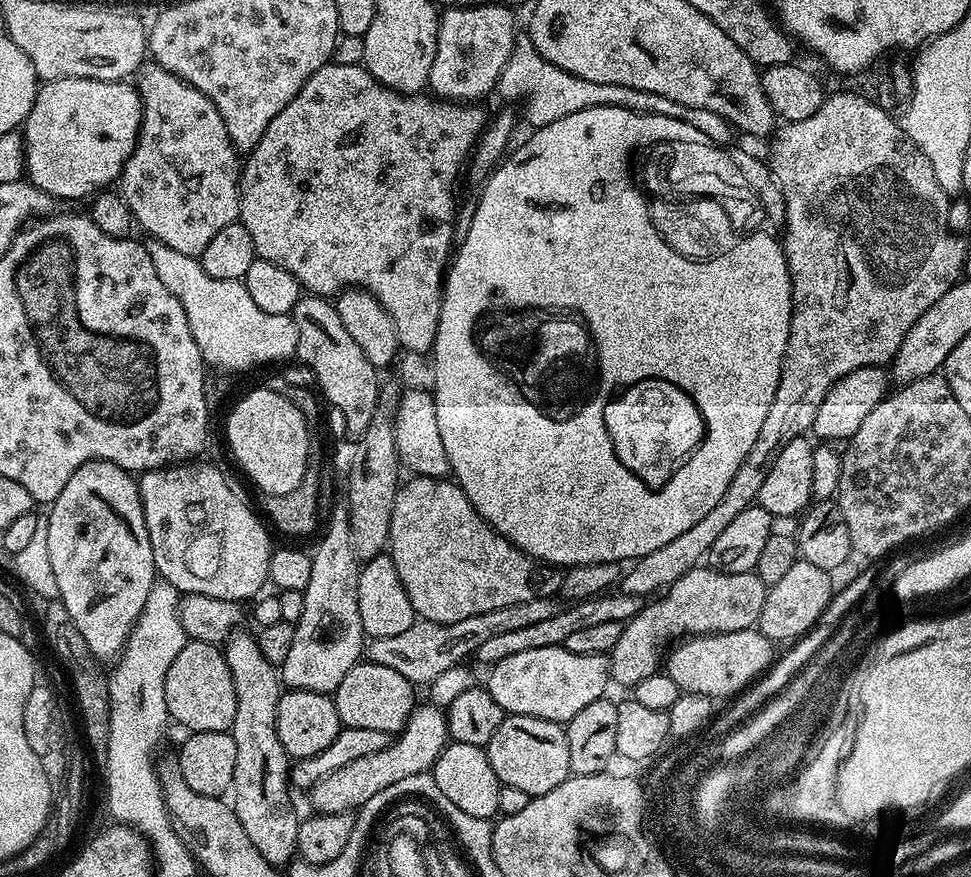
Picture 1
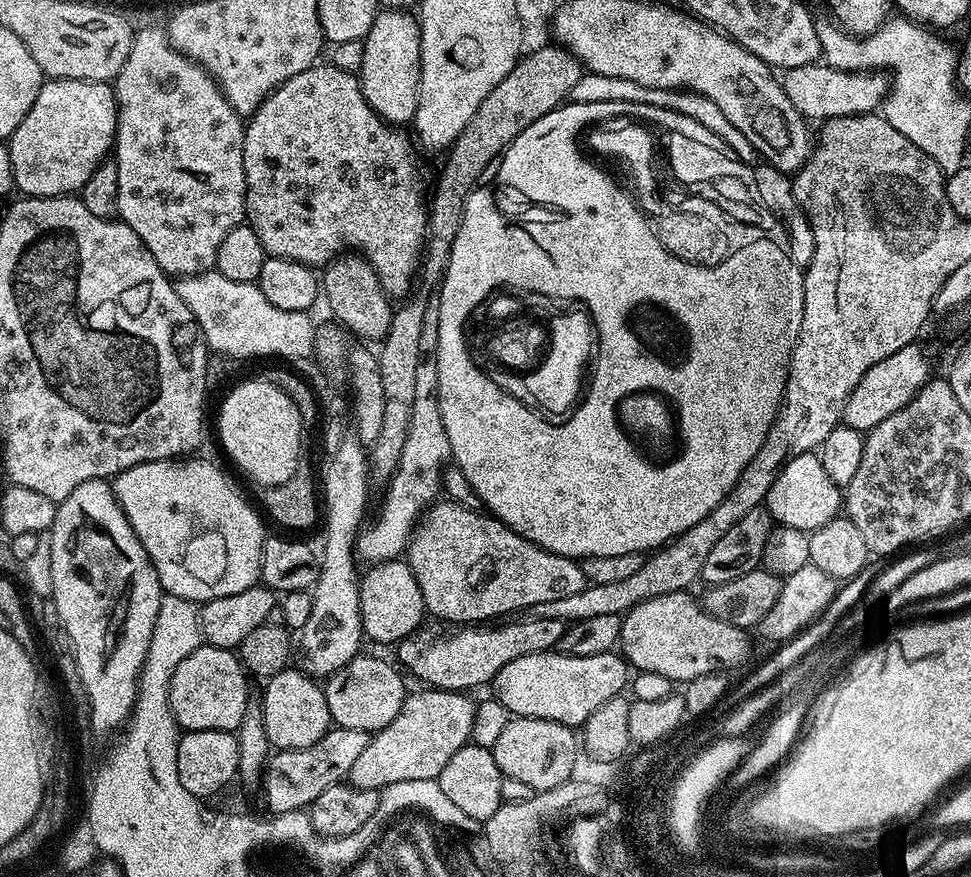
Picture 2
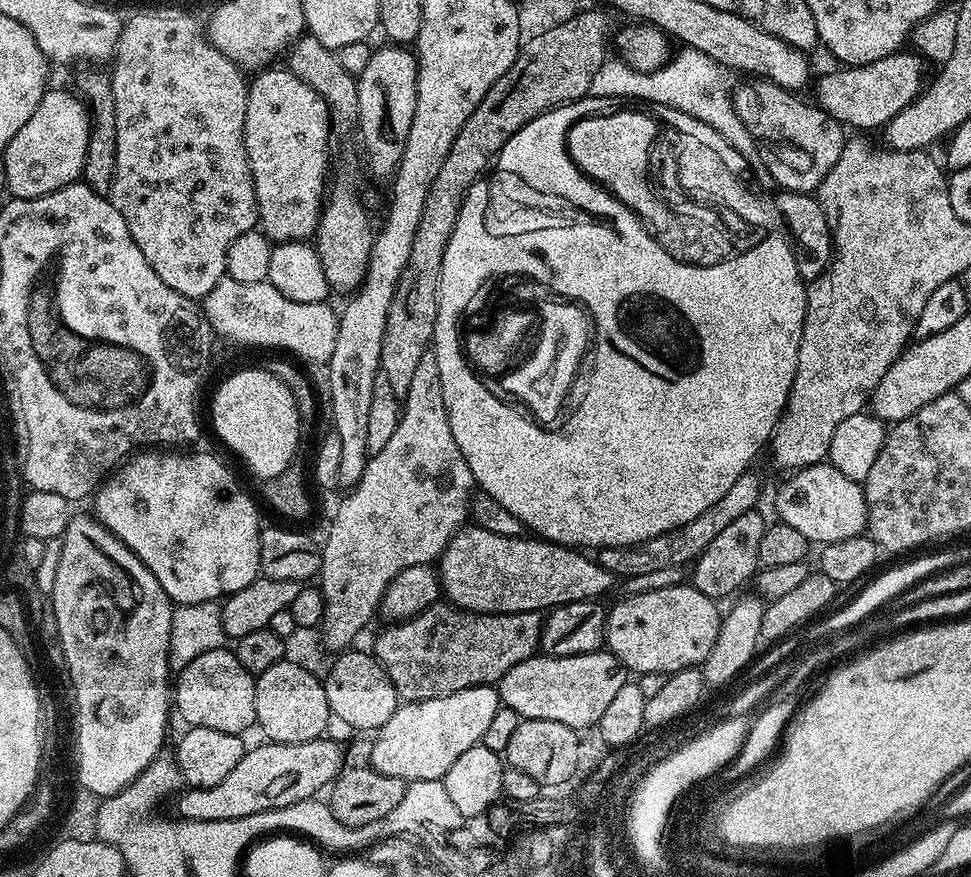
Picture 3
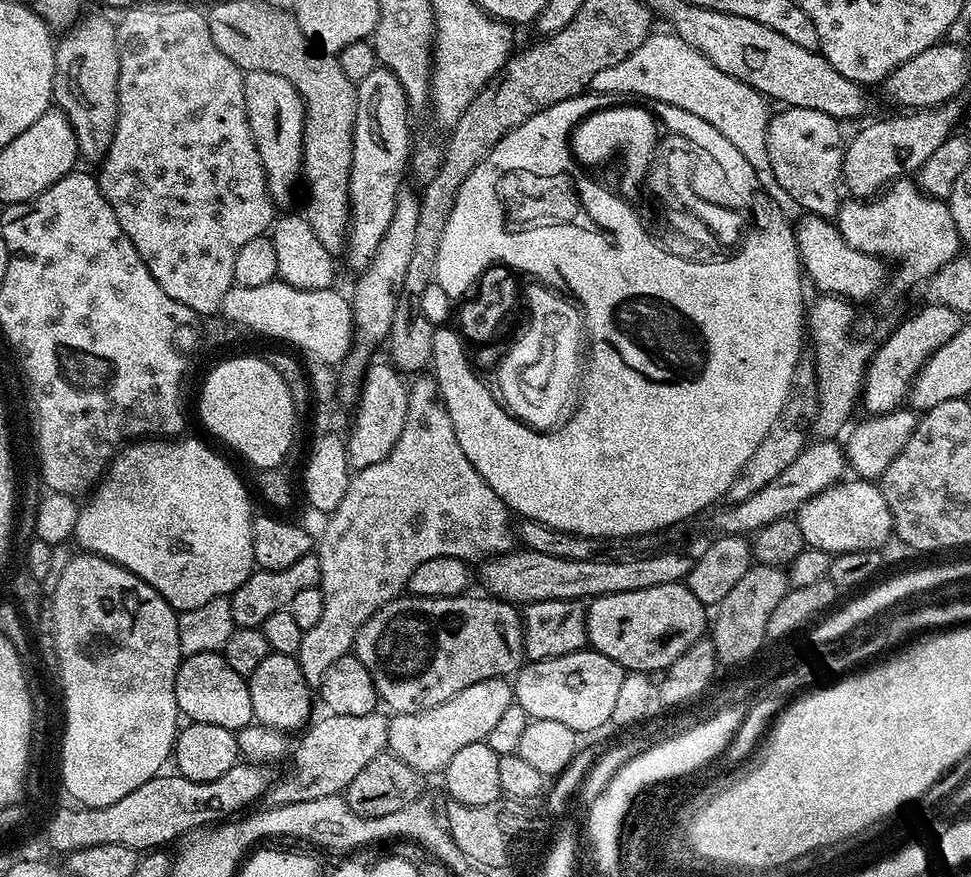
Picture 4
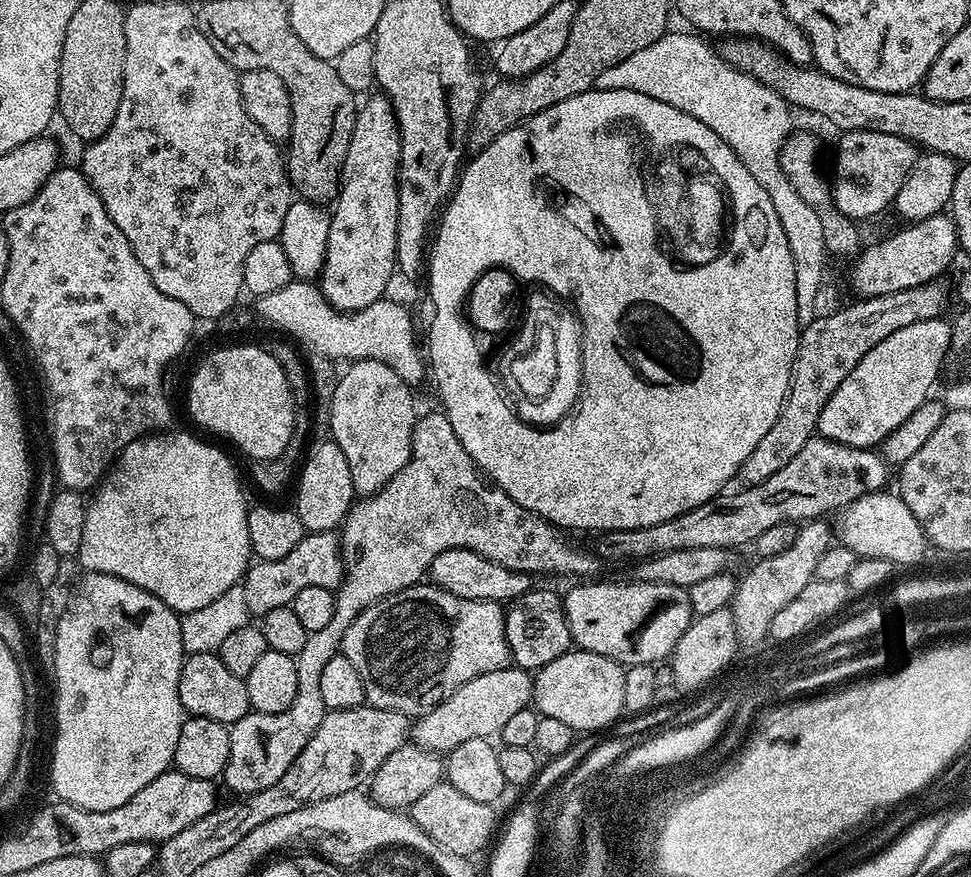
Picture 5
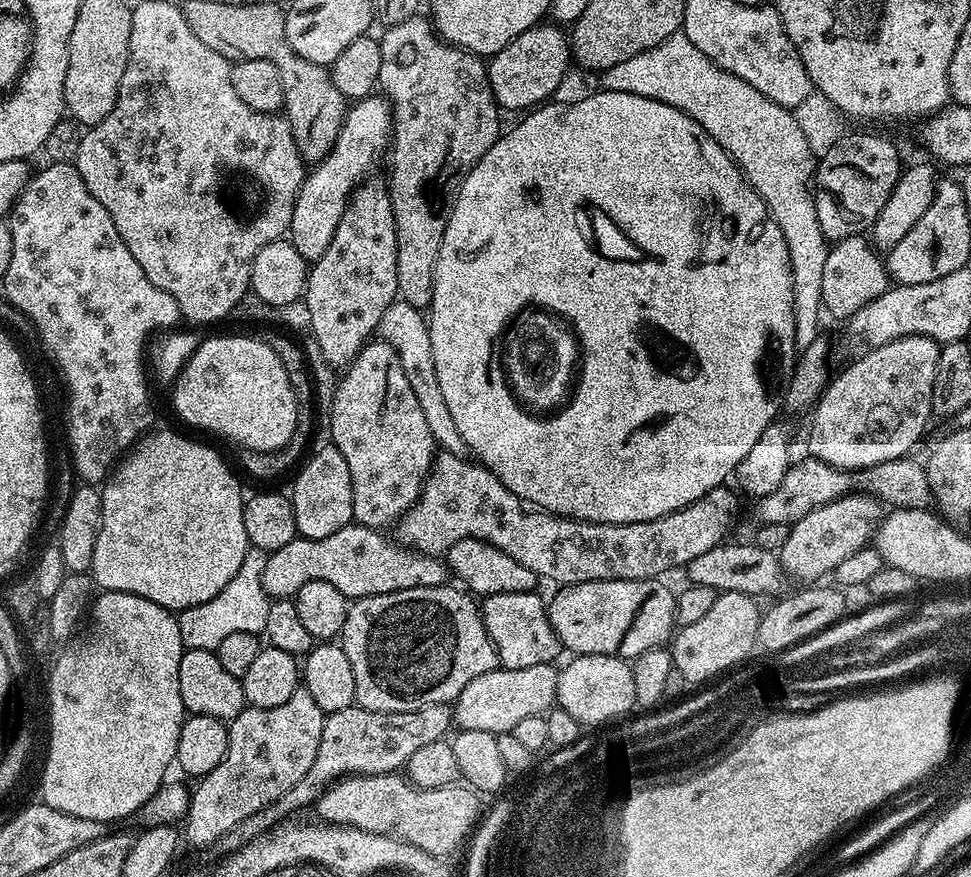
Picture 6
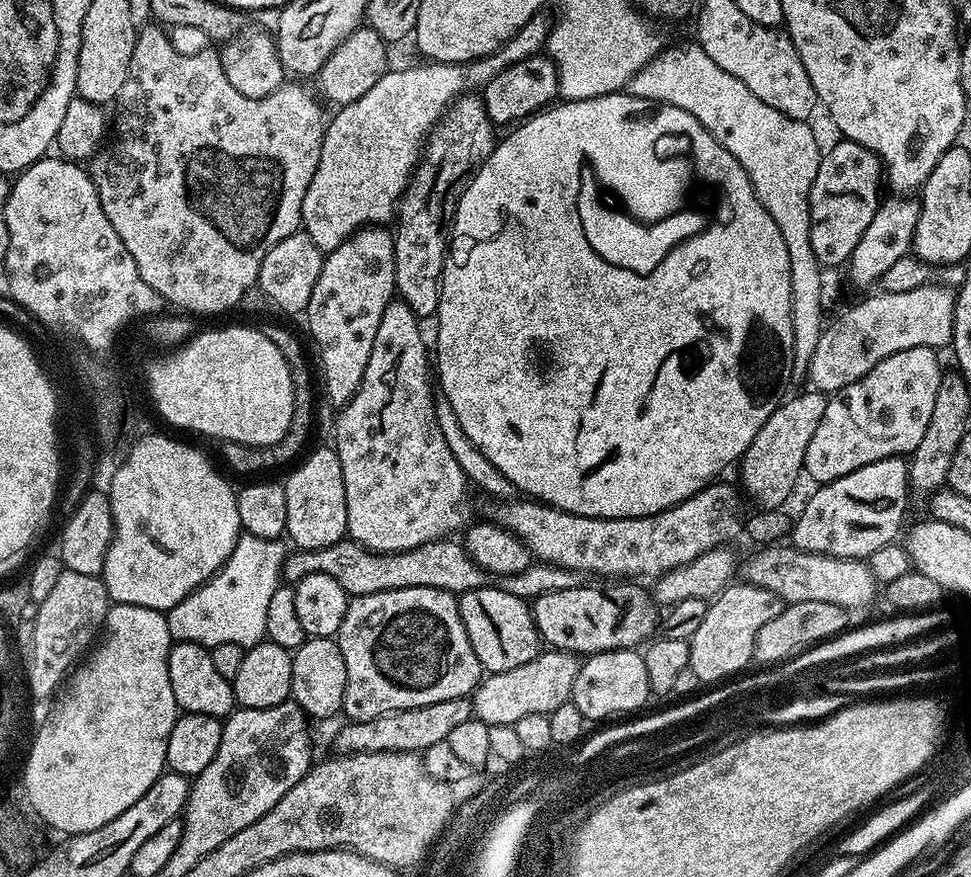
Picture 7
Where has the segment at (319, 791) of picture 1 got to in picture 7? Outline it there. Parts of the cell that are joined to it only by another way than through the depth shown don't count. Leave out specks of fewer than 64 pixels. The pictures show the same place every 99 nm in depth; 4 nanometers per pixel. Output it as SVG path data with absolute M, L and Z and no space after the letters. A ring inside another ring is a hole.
M544 650L526 666L518 666L509 672L485 675L476 685L470 699L477 720L485 724L516 724L525 714L548 714L572 698L574 678L578 678L581 661L573 653Z

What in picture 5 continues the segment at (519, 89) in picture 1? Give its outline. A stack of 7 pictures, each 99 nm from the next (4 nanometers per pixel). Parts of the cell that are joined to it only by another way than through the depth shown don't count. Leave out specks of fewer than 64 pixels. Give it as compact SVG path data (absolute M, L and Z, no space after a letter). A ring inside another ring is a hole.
M675 30L665 32L658 42L650 42L650 46L618 62L618 66L602 70L595 87L602 90L634 90L649 98L658 98L658 102L678 106L678 110L698 118L698 122L706 122L706 126L710 126L710 130L714 130L726 146L736 151L746 170L750 170L750 174L758 178L762 190L770 194L774 210L778 210L778 222L782 222L782 234L786 234L786 242L794 258L798 322L802 326L814 322L818 315L816 307L820 304L820 291L824 288L824 267L830 263L830 257L818 210L806 206L784 173L782 157L788 137L794 131L793 109L777 92L770 90L770 86L727 64L719 51L704 41L707 39L691 35Z

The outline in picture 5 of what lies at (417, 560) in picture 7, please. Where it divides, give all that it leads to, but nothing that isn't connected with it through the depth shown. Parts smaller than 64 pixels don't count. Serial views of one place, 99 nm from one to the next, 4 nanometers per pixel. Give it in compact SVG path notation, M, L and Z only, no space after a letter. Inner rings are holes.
M309 531L283 558L256 560L243 578L246 606L253 617L265 616L278 606L289 606L294 597L310 586L322 586L333 590L339 588L344 578L344 561L338 551L338 536L335 531Z

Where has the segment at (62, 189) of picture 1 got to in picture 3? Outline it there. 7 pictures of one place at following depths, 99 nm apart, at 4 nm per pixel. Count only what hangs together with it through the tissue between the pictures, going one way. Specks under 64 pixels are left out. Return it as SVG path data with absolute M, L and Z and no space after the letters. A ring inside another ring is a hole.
M49 87L42 102L38 102L38 106L34 106L34 114L30 114L26 126L22 126L22 130L18 130L18 134L14 134L14 138L10 138L10 142L2 149L2 156L4 156L2 166L6 170L8 192L15 199L29 200L62 190L67 184L77 183L84 175L86 146L90 142L91 125L88 105L75 91L67 92L64 88Z

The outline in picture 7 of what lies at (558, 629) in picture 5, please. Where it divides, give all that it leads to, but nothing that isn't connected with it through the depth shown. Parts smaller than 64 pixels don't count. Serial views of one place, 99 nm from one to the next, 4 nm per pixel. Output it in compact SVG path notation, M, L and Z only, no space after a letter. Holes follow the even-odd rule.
M489 586L475 588L469 592L459 593L462 626L466 626L466 638L470 638L470 646L474 646L474 654L478 654L478 662L485 673L509 672L518 666L526 666L542 651L540 632L532 617L529 601L518 598L514 594L506 594L506 590Z

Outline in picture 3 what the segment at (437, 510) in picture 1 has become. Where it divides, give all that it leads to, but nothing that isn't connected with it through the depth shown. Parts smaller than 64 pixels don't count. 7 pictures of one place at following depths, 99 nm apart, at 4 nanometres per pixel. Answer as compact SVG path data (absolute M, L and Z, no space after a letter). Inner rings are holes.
M465 526L454 534L438 561L438 575L442 596L447 603L466 612L482 614L540 612L557 608L566 602L596 600L603 592L610 591L614 584L614 577L583 551L568 548L565 544L552 544L549 540L529 538L527 535L506 538L502 534L490 534L490 530L475 526Z

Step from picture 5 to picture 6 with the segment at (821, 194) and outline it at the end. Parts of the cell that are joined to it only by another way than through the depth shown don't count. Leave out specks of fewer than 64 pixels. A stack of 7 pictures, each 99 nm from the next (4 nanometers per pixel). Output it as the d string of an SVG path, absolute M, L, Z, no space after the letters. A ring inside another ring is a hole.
M863 235L837 240L829 247L822 269L823 311L840 322L847 321L862 306L874 302L890 287L890 277L881 253Z

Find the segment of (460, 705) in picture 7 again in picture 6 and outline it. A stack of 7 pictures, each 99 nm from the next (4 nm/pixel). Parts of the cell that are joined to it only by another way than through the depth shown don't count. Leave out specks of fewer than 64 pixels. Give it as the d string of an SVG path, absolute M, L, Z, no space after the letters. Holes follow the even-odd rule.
M446 704L422 706L417 712L375 712L353 706L327 713L322 726L322 740L318 742L318 752L314 754L310 770L306 770L306 774L302 774L302 778L294 782L294 786L290 786L286 794L282 794L264 811L246 818L246 822L239 824L233 832L227 832L220 837L218 848L224 854L241 851L245 844L252 843L277 827L281 823L280 816L288 816L307 804L308 807L313 805L327 788L346 776L377 776L403 769L414 750L428 745L429 742L445 739L449 735L448 727L451 729L453 724L453 709Z

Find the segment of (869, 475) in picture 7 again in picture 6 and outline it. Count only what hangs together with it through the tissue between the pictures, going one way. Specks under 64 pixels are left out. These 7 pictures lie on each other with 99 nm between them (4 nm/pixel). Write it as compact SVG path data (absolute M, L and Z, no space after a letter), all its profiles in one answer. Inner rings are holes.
M849 494L810 510L801 520L791 525L789 537L780 548L780 566L796 582L816 582L819 576L835 573L838 562L854 554L854 550L869 547L877 524L882 519L881 501L867 494Z

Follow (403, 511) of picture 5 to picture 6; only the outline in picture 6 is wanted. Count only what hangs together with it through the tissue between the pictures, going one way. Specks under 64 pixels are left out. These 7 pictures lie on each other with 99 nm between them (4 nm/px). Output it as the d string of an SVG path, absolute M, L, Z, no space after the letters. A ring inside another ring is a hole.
M441 451L432 462L419 498L414 506L410 506L408 513L400 517L394 531L403 547L439 557L443 557L450 546L454 546L454 542L462 542L462 538L488 540L490 546L498 546L502 554L510 554L510 558L515 558L522 562L522 566L534 570L541 581L553 580L553 585L563 586L599 580L654 580L663 577L663 572L687 567L694 558L723 543L737 514L738 500L735 494L728 486L721 486L710 490L710 494L706 494L698 502L662 518L654 518L650 522L599 524L571 520L569 516L555 516L553 512L546 512L543 508L526 507L524 501L506 490L500 479L483 464ZM302 686L282 702L282 706L273 708L253 708L245 707L243 712L235 716L228 724L228 745L226 754L210 774L199 777L195 781L196 789L191 789L188 798L188 815L182 821L182 836L189 840L196 848L204 848L207 844L215 845L220 837L227 832L233 832L246 818L264 811L294 782L310 770L311 763L314 762L314 754L318 752L318 742L322 740L322 726L326 713L320 709L318 702L310 698L310 694Z

